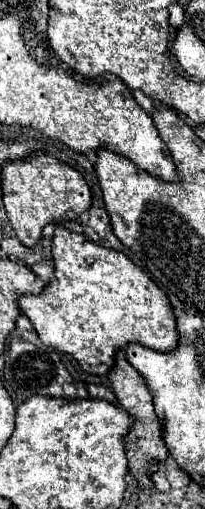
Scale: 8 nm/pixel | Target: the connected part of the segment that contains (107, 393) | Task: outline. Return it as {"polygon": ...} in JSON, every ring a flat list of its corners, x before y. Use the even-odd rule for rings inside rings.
{"polygon":[[88,384,88,394,90,394,90,398,94,398,94,400,106,400,106,402,110,402,110,404,118,404,114,392,112,392,110,388,106,388,106,386]]}

